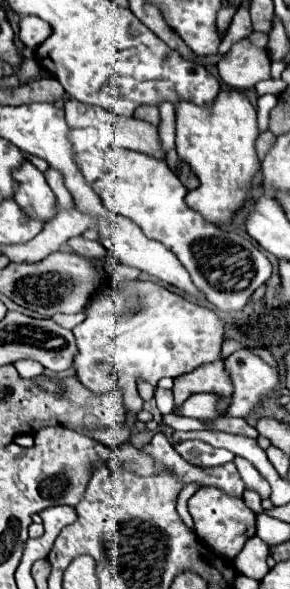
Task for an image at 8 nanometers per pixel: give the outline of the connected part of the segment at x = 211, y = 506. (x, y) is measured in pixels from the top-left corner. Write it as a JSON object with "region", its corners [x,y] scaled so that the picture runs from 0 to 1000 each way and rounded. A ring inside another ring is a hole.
{"region":[[[721,825],[686,829],[652,846],[652,873],[666,876],[672,903],[686,917],[776,951],[803,951],[803,944],[831,937],[838,924],[879,907],[879,873],[845,859],[831,846],[783,842],[748,829],[721,829]]]}

